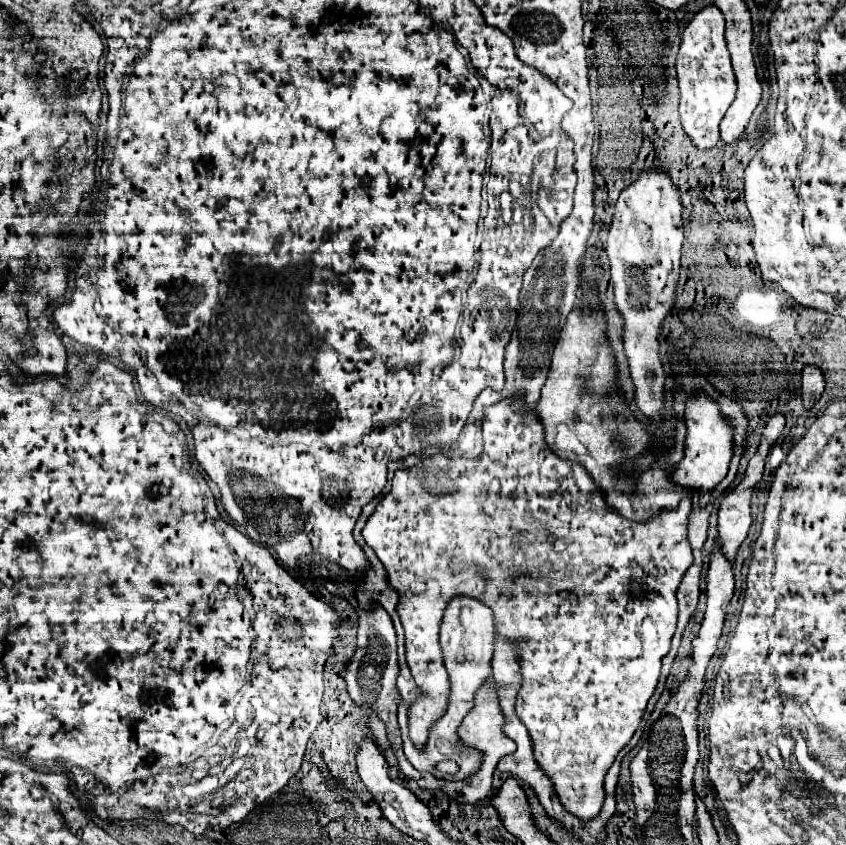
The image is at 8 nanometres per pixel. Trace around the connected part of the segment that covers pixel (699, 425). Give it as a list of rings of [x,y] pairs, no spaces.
[[[696,394],[688,398],[686,424],[688,424],[686,452],[684,452],[684,460],[676,466],[672,480],[680,486],[694,488],[699,494],[700,504],[705,506],[709,503],[714,488],[724,480],[728,472],[728,462],[732,458],[732,428],[722,418],[718,404],[704,394]]]

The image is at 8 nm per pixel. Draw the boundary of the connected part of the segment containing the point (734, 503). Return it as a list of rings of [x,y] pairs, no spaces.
[[[734,490],[726,494],[718,512],[718,536],[726,558],[734,560],[736,550],[744,542],[750,524],[750,492]]]

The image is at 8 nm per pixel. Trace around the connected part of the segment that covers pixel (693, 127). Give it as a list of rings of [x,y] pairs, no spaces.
[[[714,4],[702,8],[684,28],[680,52],[676,58],[676,72],[680,89],[679,114],[682,116],[682,128],[700,150],[710,150],[720,140],[718,124],[736,94],[736,80],[724,40],[724,18]]]

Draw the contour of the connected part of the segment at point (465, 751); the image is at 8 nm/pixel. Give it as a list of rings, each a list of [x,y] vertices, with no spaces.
[[[454,596],[446,606],[444,624],[440,628],[440,646],[444,652],[444,666],[450,676],[450,696],[448,696],[448,706],[444,714],[430,728],[430,752],[440,752],[442,760],[454,760],[458,764],[458,772],[454,776],[448,776],[450,780],[466,780],[470,774],[478,770],[478,764],[480,764],[480,752],[460,744],[456,738],[456,728],[472,708],[472,700],[480,684],[488,676],[492,676],[492,668],[490,668],[490,658],[494,648],[492,638],[494,638],[492,608],[488,608],[478,598]]]

